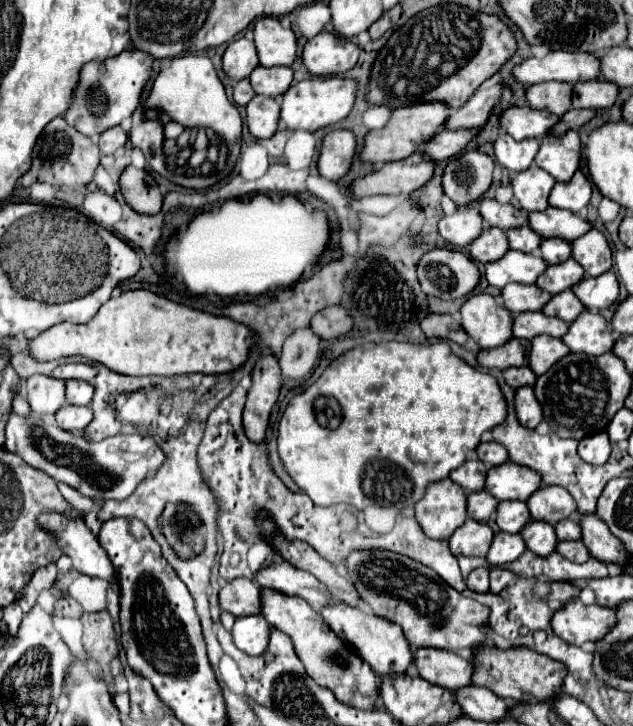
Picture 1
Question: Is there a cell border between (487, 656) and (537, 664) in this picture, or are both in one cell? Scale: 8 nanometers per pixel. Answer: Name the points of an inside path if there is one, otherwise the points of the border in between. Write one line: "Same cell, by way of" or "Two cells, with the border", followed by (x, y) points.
Same cell, by way of (513, 670)

